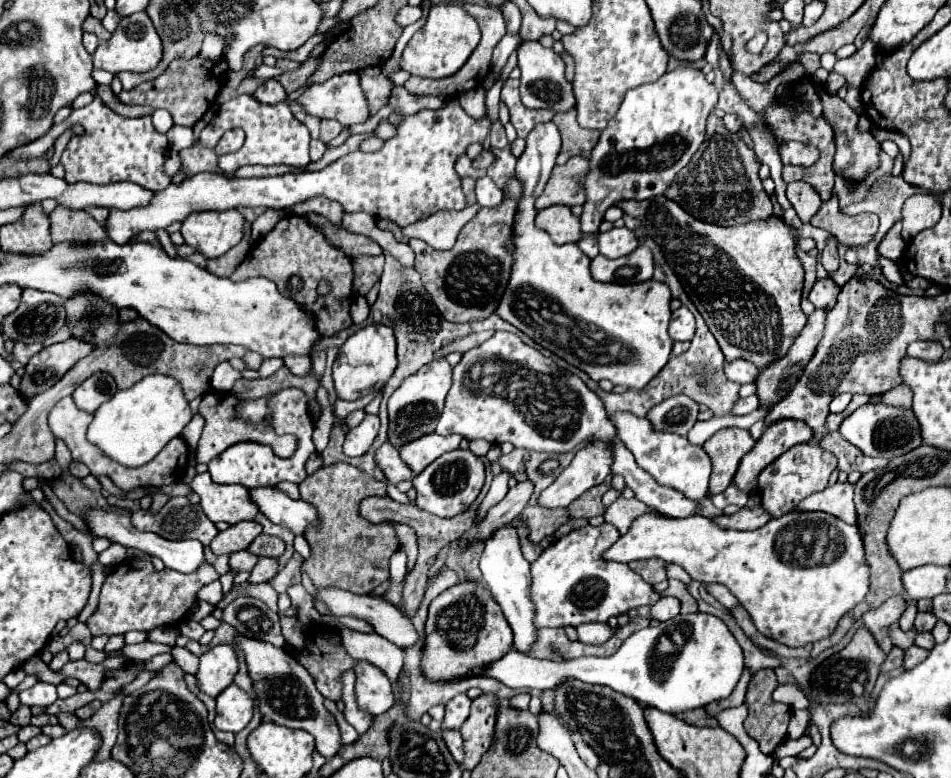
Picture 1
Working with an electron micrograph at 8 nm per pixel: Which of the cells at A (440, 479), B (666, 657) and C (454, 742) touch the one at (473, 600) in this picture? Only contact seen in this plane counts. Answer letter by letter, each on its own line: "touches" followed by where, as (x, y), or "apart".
A: apart
B: touches (494, 661)
C: apart

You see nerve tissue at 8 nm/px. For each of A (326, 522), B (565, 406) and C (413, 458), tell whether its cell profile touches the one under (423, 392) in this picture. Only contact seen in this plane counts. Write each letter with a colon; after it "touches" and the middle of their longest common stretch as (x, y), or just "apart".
A: apart
B: touches (444, 399)
C: touches (416, 438)

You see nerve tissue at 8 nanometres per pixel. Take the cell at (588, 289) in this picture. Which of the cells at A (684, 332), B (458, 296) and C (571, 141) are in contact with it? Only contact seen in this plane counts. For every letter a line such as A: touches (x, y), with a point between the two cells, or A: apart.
A: touches (668, 328)
B: touches (508, 253)
C: touches (560, 140)

